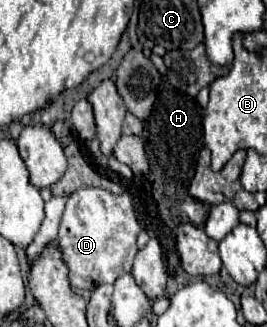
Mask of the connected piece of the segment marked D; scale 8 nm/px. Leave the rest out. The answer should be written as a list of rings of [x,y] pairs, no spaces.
[[[81,188],[67,198],[59,226],[61,258],[69,270],[67,278],[73,290],[91,290],[99,284],[113,284],[119,274],[131,272],[137,254],[137,234],[141,226],[129,194],[111,194],[103,188]]]

